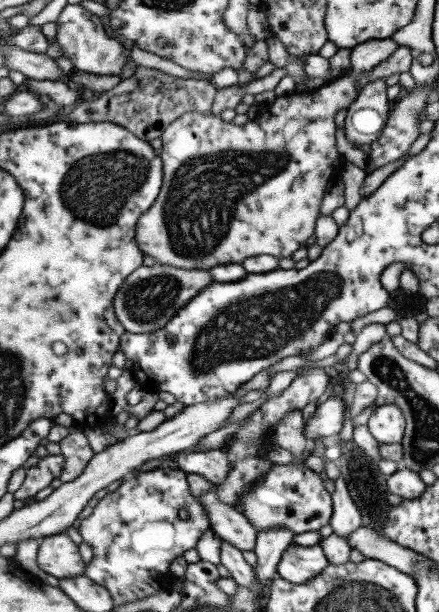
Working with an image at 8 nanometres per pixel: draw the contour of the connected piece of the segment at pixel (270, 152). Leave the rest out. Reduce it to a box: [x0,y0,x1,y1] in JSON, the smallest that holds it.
[137,39,397,271]

